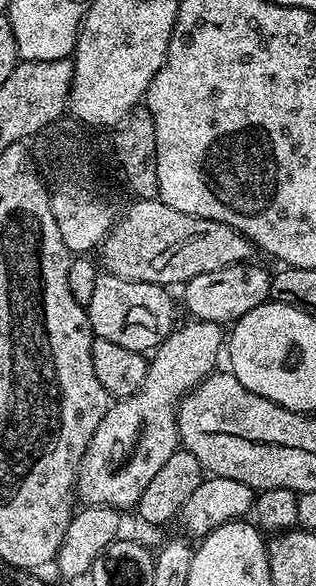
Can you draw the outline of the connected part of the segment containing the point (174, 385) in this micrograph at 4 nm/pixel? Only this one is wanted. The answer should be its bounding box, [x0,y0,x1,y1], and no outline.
[76,319,224,511]

